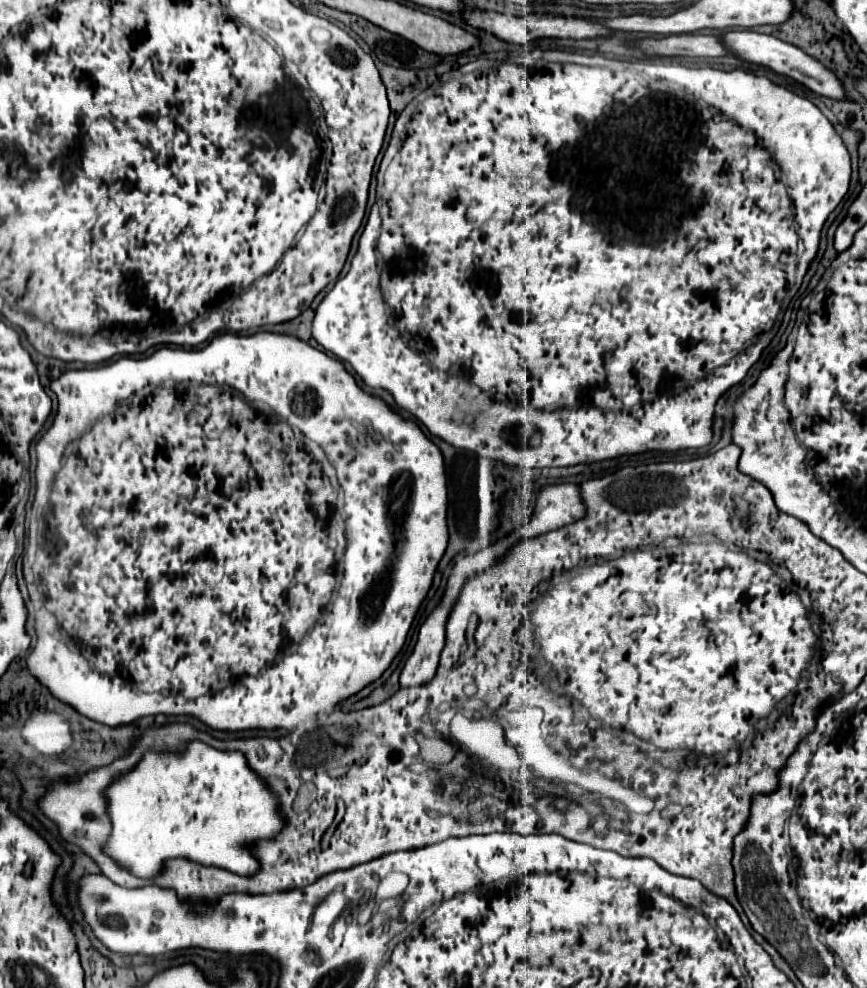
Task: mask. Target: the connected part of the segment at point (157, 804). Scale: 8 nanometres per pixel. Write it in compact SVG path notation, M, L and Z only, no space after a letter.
M199 740L191 741L182 756L158 756L154 752L148 752L130 774L118 776L110 784L110 788L106 790L106 798L108 814L112 820L112 836L106 844L106 852L119 866L130 870L131 874L139 878L156 876L162 870L164 860L176 856L190 858L202 866L216 866L240 876L250 876L260 866L252 858L248 844L260 838L272 838L284 826L276 796L248 768L244 754L220 752Z

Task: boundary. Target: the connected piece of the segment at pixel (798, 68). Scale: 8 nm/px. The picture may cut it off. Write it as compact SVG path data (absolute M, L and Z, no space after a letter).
M752 30L726 32L726 34L724 34L724 42L726 42L726 46L730 46L730 50L734 50L734 54L740 56L742 60L748 60L748 62L754 62L754 64L762 64L762 66L772 68L772 70L778 72L778 74L790 76L792 80L804 84L806 88L810 88L812 92L816 92L816 94L820 94L820 96L826 96L826 98L832 98L832 100L848 100L846 90L844 90L842 82L838 80L838 76L836 76L832 70L828 70L822 62L818 62L816 58L808 56L804 50L800 50L800 48L794 46L794 44L786 44L786 42L774 38L774 36L758 34L758 32L752 32Z

